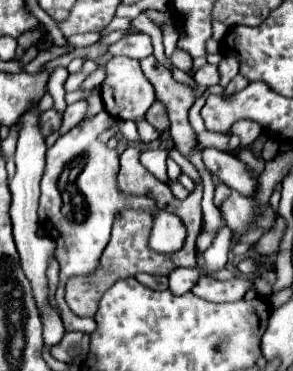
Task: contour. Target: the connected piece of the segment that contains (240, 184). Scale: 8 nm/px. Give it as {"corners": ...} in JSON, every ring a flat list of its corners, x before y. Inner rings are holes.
{"corners":[[204,148,202,150,202,160,204,160,206,168,214,176,220,178,220,182,230,186,232,190,238,190,244,196,252,196,256,176,250,174,238,158,226,154,222,150,216,150,216,148]]}

